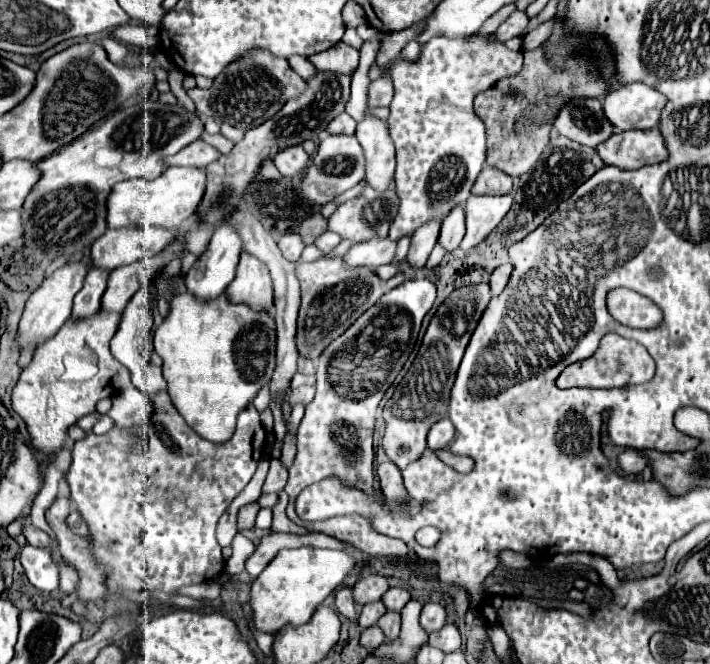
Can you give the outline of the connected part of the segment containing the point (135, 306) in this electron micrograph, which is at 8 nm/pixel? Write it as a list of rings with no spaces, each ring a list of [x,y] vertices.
[[[142,277],[142,287],[140,287],[140,291],[130,299],[130,303],[126,305],[124,315],[122,315],[122,321],[120,321],[120,325],[118,325],[118,331],[116,331],[116,335],[112,337],[110,349],[112,349],[114,357],[130,371],[132,383],[134,383],[138,389],[142,389],[150,399],[154,399],[154,395],[166,387],[166,381],[164,381],[164,377],[162,377],[162,369],[156,367],[156,365],[150,361],[150,353],[152,353],[152,325],[154,325],[152,305],[150,305],[150,287],[152,287],[152,281],[146,279],[146,277]]]

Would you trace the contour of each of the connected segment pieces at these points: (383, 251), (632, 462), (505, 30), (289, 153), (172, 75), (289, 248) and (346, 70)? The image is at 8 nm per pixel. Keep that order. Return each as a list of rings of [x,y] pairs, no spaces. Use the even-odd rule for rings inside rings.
[[[372,237],[364,243],[356,243],[346,255],[344,261],[348,265],[366,265],[380,267],[384,263],[392,263],[396,257],[396,241],[388,241],[388,237]]]
[[[624,451],[622,455],[620,455],[620,465],[622,465],[622,469],[624,471],[628,471],[628,473],[640,473],[650,461],[648,461],[648,457],[644,455],[644,453],[640,453],[640,451]]]
[[[514,11],[514,13],[496,29],[496,35],[498,35],[498,39],[502,39],[502,41],[514,39],[514,37],[522,37],[524,31],[528,29],[528,23],[530,23],[530,17],[526,15],[526,11]]]
[[[302,145],[288,147],[288,149],[280,151],[280,153],[274,157],[274,165],[278,167],[278,171],[280,171],[286,179],[292,179],[294,175],[304,173],[304,169],[308,167],[308,161],[310,161],[310,157],[308,157],[306,151],[302,149]]]
[[[174,68],[169,71],[167,81],[170,85],[170,90],[176,96],[176,98],[181,103],[183,103],[184,107],[186,107],[188,111],[190,111],[191,113],[198,113],[193,101],[187,95],[186,91],[182,86],[185,75],[186,74],[178,68]]]
[[[290,233],[290,235],[284,235],[284,237],[278,241],[278,247],[280,247],[280,251],[282,251],[282,255],[284,255],[286,259],[290,259],[290,261],[296,263],[296,261],[300,259],[302,251],[304,251],[304,241],[302,241],[300,235]]]
[[[348,45],[332,47],[320,55],[312,55],[310,61],[318,67],[318,71],[330,71],[340,75],[352,75],[358,67],[360,53]]]

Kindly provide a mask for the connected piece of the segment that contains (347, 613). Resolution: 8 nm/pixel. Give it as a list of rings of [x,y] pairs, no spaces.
[[[340,589],[338,595],[336,595],[336,607],[338,607],[338,613],[342,613],[346,619],[350,621],[358,621],[358,613],[356,613],[356,607],[354,607],[354,597],[352,597],[352,591],[350,589]]]

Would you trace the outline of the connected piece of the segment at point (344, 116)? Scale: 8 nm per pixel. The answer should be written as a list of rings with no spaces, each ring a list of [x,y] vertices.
[[[340,113],[330,125],[328,125],[328,133],[332,135],[354,135],[356,131],[356,121],[348,115],[348,113]]]

